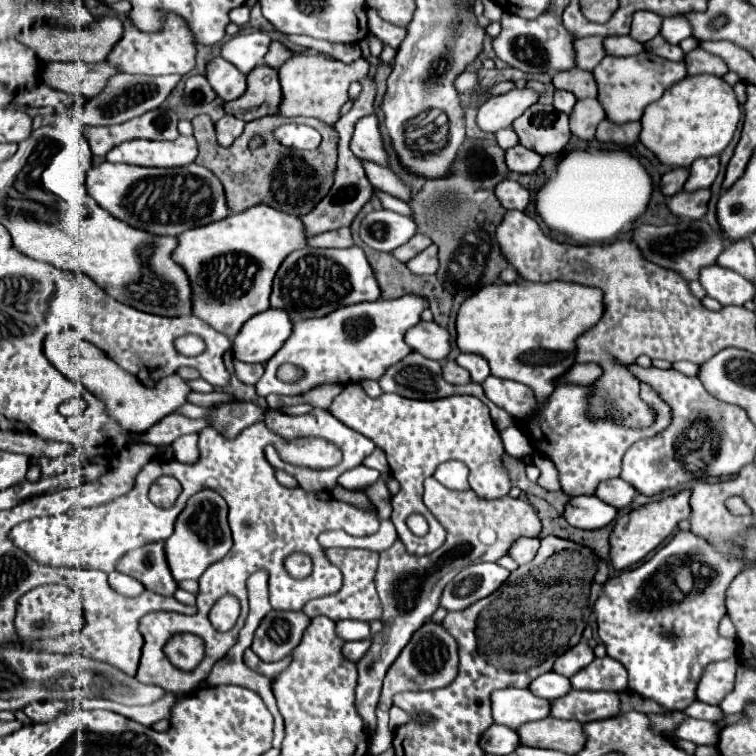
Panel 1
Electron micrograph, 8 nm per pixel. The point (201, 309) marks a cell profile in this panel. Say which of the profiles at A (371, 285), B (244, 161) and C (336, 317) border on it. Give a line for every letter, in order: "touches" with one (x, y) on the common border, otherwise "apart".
A: touches (278, 270)
B: touches (270, 207)
C: apart

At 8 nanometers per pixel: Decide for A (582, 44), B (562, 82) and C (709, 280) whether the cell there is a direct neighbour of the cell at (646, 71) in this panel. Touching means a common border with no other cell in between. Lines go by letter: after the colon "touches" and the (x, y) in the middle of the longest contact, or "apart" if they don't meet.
A: touches (600, 62)
B: touches (596, 83)
C: apart

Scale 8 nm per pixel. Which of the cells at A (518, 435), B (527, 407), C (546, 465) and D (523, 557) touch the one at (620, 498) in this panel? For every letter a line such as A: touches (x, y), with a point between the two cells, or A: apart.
A: apart
B: touches (603, 481)
C: apart
D: apart

